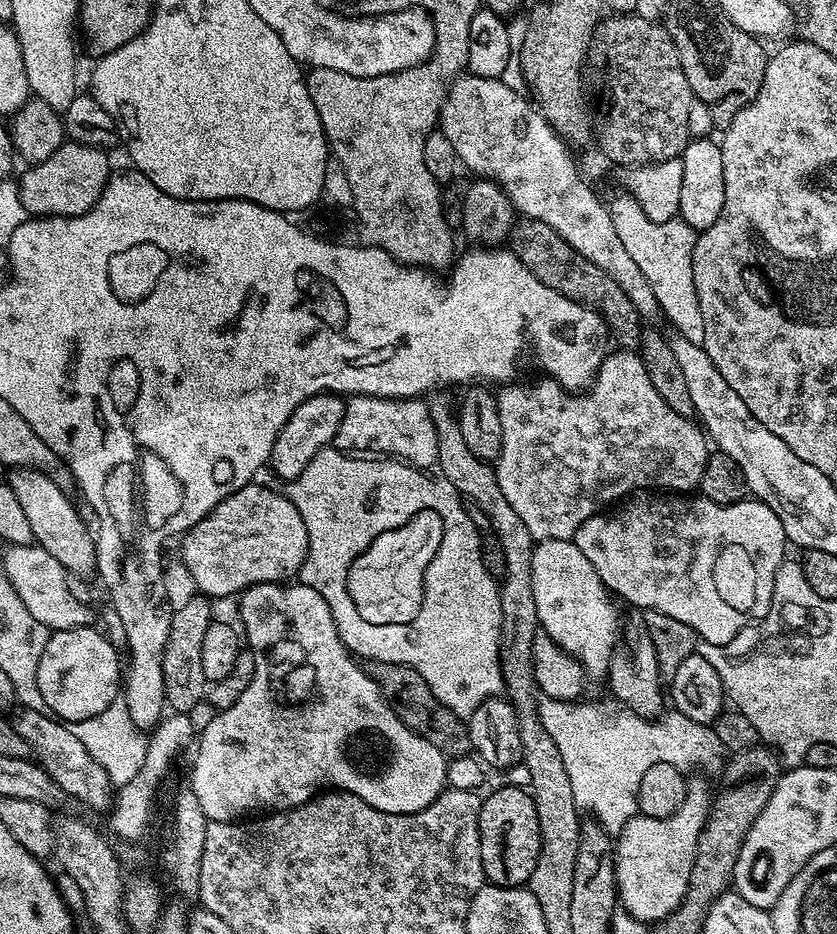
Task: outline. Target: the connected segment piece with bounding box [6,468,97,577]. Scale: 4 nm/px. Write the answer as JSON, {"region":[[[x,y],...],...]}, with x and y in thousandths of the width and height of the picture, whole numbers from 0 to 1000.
{"region":[[[17,501],[8,507],[11,510],[7,511],[7,517],[12,525],[17,525],[17,530],[31,549],[42,581],[56,591],[68,592],[76,611],[87,618],[114,618],[116,613],[112,570],[100,562],[94,546],[86,541],[86,535],[81,532],[82,528],[70,522],[55,507],[39,501]]]}

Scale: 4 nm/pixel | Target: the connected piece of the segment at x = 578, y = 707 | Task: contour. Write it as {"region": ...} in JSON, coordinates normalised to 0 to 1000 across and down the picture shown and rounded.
{"region":[[[646,741],[640,744],[640,759],[643,760],[644,772],[648,773],[648,777],[651,778],[658,790],[662,791],[662,797],[665,799],[667,805],[671,810],[671,816],[675,817],[676,829],[681,832],[681,842],[686,845],[688,864],[695,869],[701,869],[701,867],[707,869],[710,872],[708,877],[713,881],[720,883],[720,885],[725,888],[729,893],[738,893],[742,888],[746,887],[748,880],[763,870],[763,865],[761,863],[762,843],[763,838],[767,837],[768,830],[772,829],[773,824],[777,824],[777,821],[784,820],[787,817],[799,817],[802,819],[810,820],[814,824],[823,824],[822,822],[829,821],[832,821],[832,824],[834,824],[834,821],[841,824],[851,824],[855,821],[855,823],[859,823],[864,819],[867,804],[864,797],[860,794],[860,790],[858,790],[858,786],[855,786],[849,776],[828,773],[824,769],[820,769],[820,767],[814,762],[806,760],[797,761],[784,770],[774,770],[765,768],[755,760],[751,760],[744,756],[737,758],[738,760],[723,762],[719,758],[703,756],[695,753],[697,752],[683,753],[680,749],[664,748]]]}

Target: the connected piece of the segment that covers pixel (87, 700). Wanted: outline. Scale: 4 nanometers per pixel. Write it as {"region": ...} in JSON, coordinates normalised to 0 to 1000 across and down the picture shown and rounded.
{"region":[[[106,670],[103,672],[90,672],[88,675],[74,675],[73,677],[62,677],[61,680],[57,682],[57,686],[55,687],[55,696],[50,696],[50,704],[45,709],[45,739],[50,739],[50,748],[55,752],[55,756],[57,757],[57,762],[61,763],[63,768],[70,769],[73,772],[82,773],[90,771],[98,771],[98,770],[108,770],[112,769],[117,764],[122,764],[122,760],[127,760],[131,757],[133,754],[140,753],[141,746],[145,744],[146,741],[146,702],[145,699],[129,686],[125,678],[123,676],[117,675],[114,677],[114,671]]]}

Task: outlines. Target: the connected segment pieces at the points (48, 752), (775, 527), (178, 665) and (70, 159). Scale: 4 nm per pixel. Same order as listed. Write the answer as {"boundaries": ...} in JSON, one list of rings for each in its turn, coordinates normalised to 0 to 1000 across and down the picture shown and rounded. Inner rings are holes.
{"boundaries":[[[[31,757],[23,759],[20,767],[13,768],[17,782],[26,786],[29,793],[33,796],[35,806],[43,816],[53,821],[55,829],[79,846],[79,850],[91,860],[102,861],[105,865],[128,868],[136,857],[136,842],[130,837],[130,831],[117,816],[108,809],[98,796],[93,794],[91,787],[80,782],[80,774],[63,769],[57,762],[36,760]]],[[[765,525],[749,532],[736,546],[737,548],[732,552],[722,554],[722,550],[706,552],[700,559],[695,559],[686,571],[686,581],[698,594],[697,603],[704,604],[712,611],[713,618],[711,620],[716,624],[723,625],[728,635],[735,636],[737,639],[741,637],[743,641],[751,642],[757,650],[765,651],[763,653],[790,655],[791,657],[800,657],[800,662],[810,662],[810,666],[820,666],[820,670],[829,673],[836,685],[849,690],[872,687],[885,675],[909,664],[920,653],[920,645],[925,636],[925,619],[932,605],[939,599],[937,564],[930,550],[925,550],[925,546],[920,546],[920,542],[915,542],[902,533],[890,533],[876,540],[859,540],[852,535],[833,533],[827,529],[785,529],[779,525]]],[[[243,636],[227,640],[227,645],[207,654],[203,679],[194,700],[194,726],[196,727],[196,747],[207,763],[233,763],[239,749],[246,745],[246,729],[241,722],[241,686],[246,675],[256,666],[254,643]]],[[[85,152],[73,154],[70,163],[60,165],[55,173],[42,177],[39,184],[43,185],[38,188],[38,197],[48,201],[43,206],[44,212],[57,222],[54,224],[67,229],[75,228],[78,225],[109,223],[129,197],[131,187],[129,166],[128,162],[118,158],[103,158]]]]}

